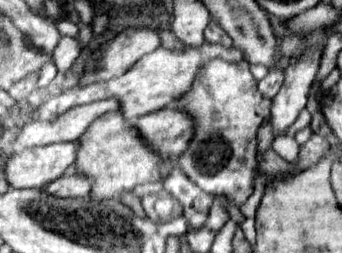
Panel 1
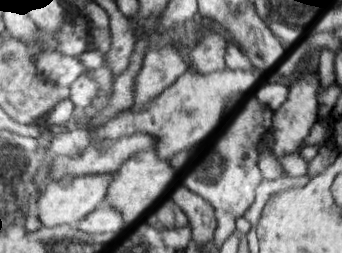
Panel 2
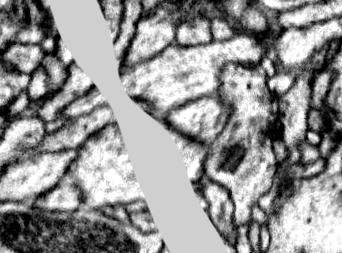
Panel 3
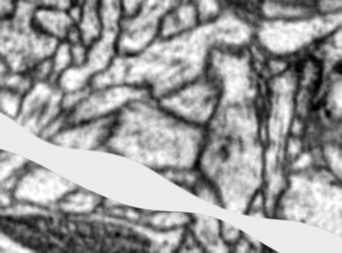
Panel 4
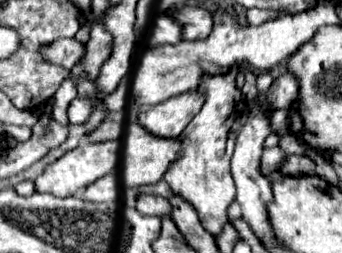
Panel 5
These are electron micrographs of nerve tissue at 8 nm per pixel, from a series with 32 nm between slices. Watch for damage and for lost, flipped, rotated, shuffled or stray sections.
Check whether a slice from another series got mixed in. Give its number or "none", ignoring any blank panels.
none

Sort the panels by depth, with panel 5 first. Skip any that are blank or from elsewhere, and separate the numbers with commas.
5, 4, 3, 2, 1

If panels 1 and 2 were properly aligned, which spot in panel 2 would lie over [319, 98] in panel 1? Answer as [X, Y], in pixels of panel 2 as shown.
[330, 112]

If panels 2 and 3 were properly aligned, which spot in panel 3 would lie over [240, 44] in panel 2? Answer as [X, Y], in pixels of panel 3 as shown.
[226, 19]

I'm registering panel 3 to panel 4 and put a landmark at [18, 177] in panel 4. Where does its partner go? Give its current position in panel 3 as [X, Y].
[7, 173]

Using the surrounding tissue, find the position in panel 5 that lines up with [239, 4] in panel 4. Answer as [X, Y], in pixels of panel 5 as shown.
[233, 19]

